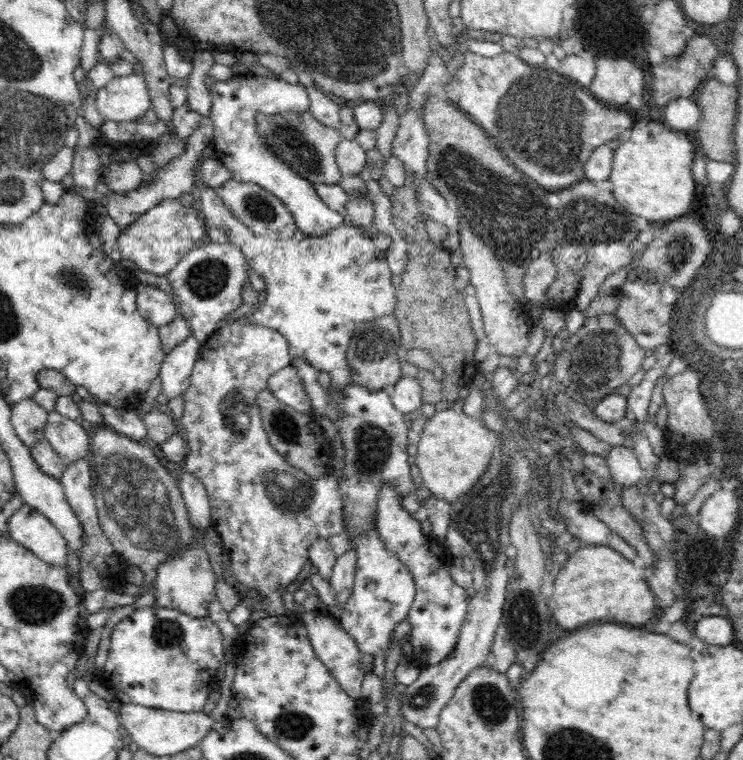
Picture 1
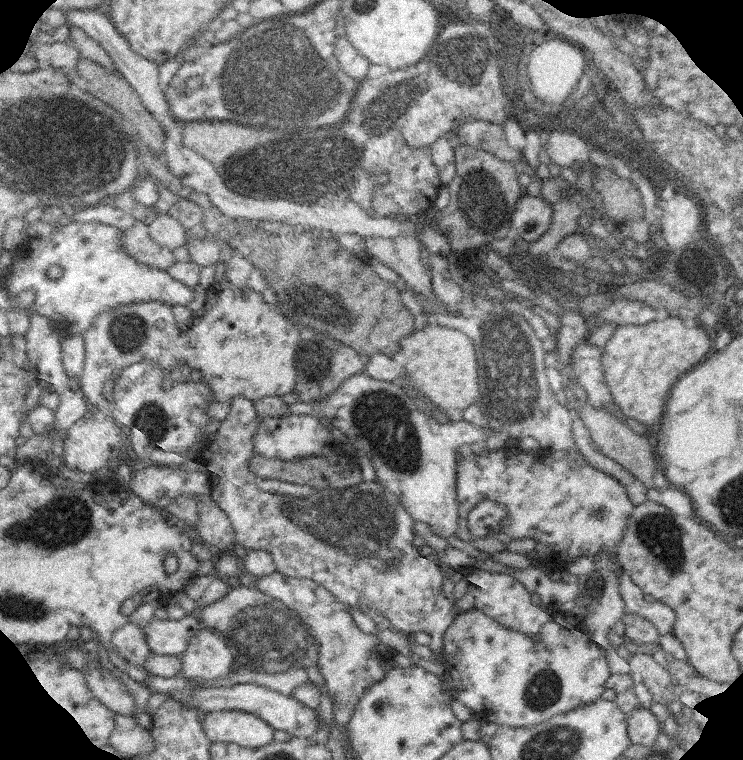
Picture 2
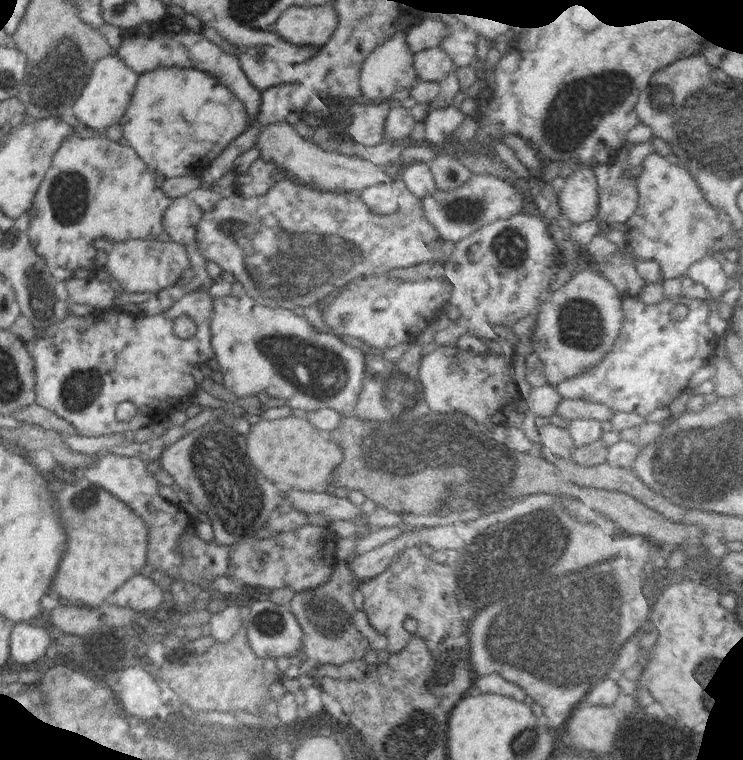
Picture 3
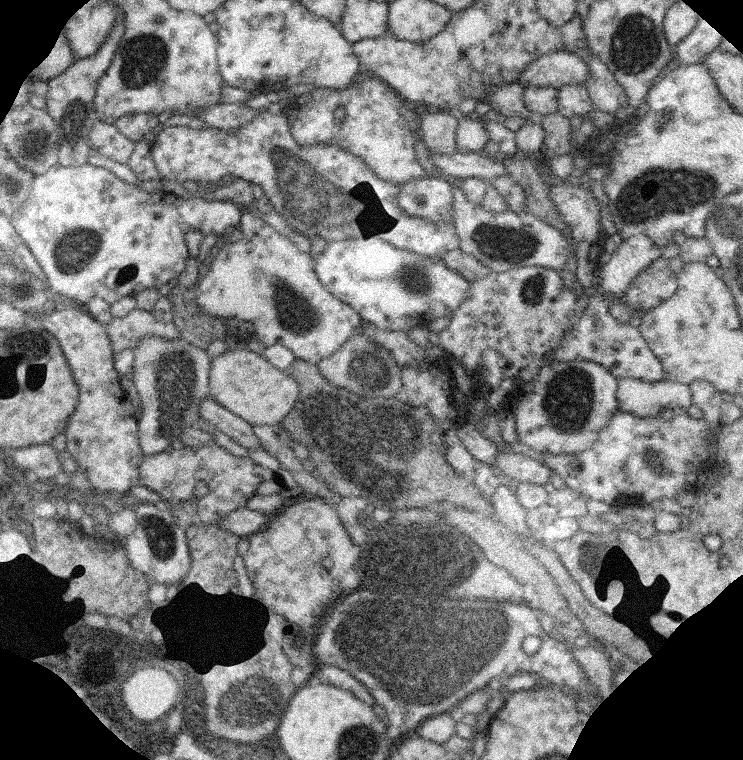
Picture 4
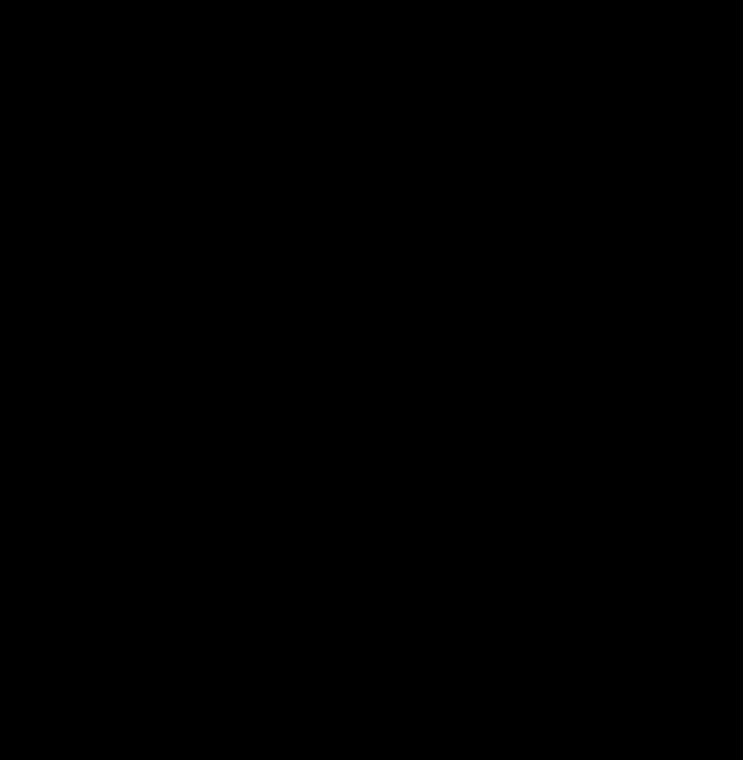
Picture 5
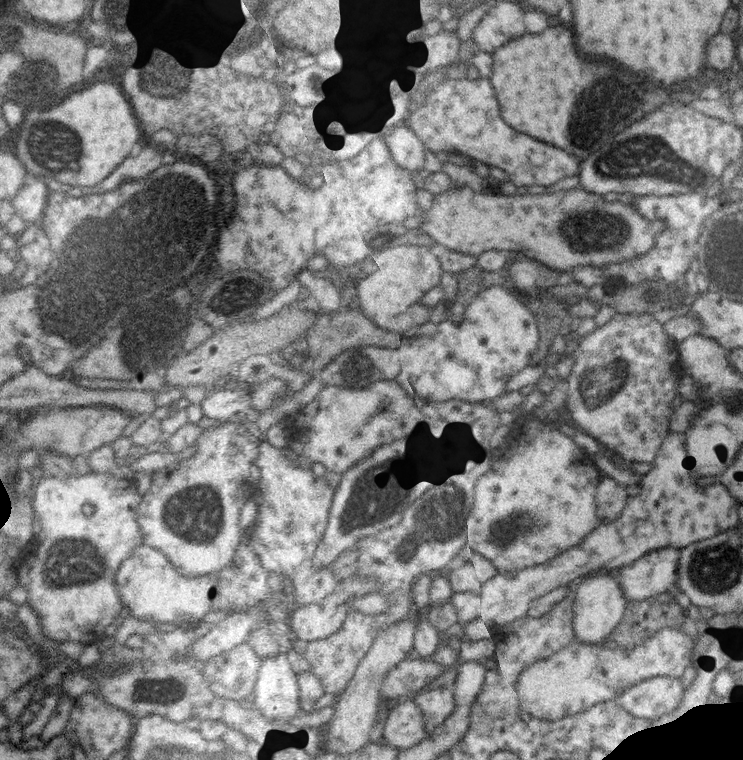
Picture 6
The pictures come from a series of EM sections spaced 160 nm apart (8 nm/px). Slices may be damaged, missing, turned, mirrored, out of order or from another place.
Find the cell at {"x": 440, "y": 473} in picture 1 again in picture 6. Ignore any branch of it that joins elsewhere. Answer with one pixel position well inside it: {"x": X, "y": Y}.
{"x": 390, "y": 282}

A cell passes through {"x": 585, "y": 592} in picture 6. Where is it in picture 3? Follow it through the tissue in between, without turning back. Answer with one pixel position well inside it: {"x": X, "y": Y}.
{"x": 309, "y": 28}

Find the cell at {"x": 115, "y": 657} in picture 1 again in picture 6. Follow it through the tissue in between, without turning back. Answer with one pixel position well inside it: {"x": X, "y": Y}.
{"x": 671, "y": 510}

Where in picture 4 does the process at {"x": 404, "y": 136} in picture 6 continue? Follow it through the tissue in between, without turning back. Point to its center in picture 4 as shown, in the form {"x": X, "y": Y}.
{"x": 170, "y": 378}

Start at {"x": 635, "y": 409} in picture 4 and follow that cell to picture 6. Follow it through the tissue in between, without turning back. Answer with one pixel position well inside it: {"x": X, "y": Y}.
{"x": 147, "y": 583}

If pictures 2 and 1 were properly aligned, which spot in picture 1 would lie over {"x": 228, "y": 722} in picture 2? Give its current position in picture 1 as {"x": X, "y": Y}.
{"x": 47, "y": 532}

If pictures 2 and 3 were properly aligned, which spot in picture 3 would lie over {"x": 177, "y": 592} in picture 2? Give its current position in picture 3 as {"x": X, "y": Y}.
{"x": 430, "y": 110}

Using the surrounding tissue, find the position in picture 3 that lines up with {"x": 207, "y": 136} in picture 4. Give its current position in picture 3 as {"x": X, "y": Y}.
{"x": 158, "y": 241}

